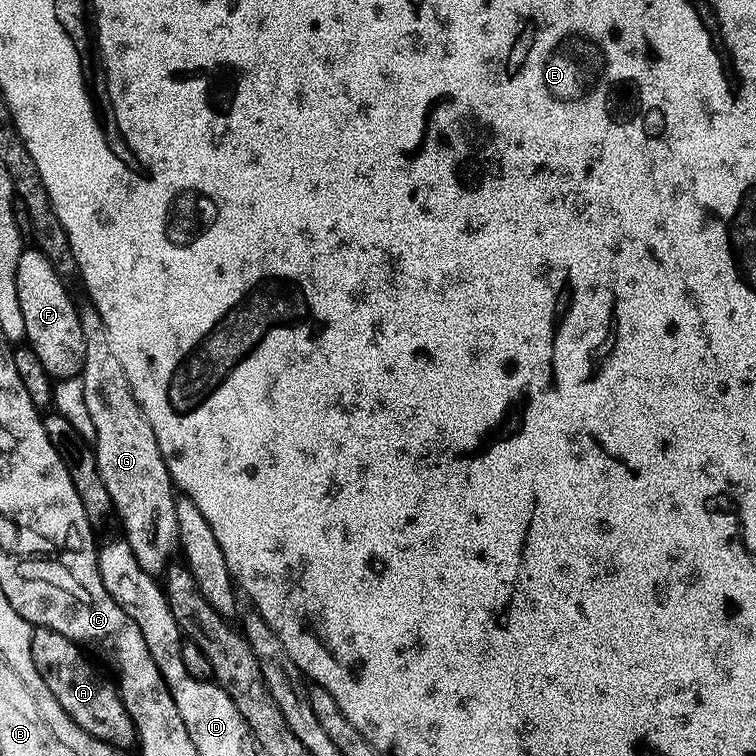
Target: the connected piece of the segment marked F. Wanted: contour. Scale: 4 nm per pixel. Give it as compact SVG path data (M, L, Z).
M28 246L21 251L18 258L18 306L22 306L22 318L26 322L26 340L38 354L42 366L46 366L48 375L53 378L75 377L84 364L84 339L77 301L72 301L65 281L54 270L50 258L42 254L34 246Z

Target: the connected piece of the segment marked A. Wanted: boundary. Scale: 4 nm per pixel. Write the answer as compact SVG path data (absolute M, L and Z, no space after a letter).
M33 627L30 650L34 666L50 694L54 694L58 706L62 706L62 710L66 710L86 734L121 750L136 744L136 727L122 702L119 688L84 657L86 652L81 645L49 628Z

